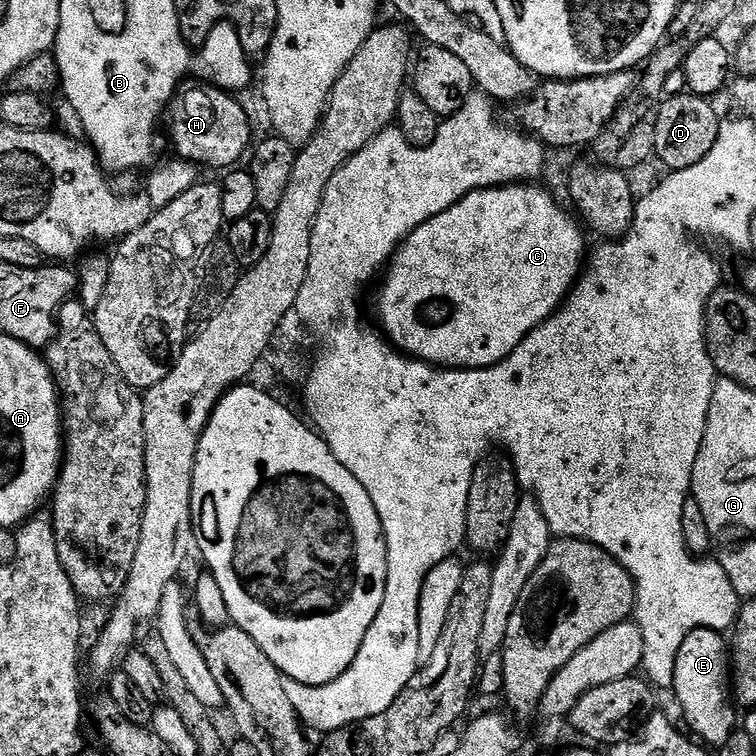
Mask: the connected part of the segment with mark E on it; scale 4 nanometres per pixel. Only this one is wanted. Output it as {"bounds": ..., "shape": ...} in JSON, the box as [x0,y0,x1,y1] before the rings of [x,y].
{"bounds":[671,628,738,750],"shape":[[[699,628],[686,634],[686,642],[682,642],[676,655],[671,687],[684,711],[685,722],[692,727],[691,735],[712,750],[719,750],[738,728],[737,709],[730,695],[730,644],[720,636],[723,635],[714,628]]]}

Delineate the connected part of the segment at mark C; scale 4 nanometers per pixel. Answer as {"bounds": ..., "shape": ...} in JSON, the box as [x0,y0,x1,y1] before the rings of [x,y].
{"bounds":[379,182,586,368],"shape":[[[525,182],[505,184],[503,188],[479,188],[476,192],[466,194],[466,198],[462,198],[454,206],[450,206],[450,210],[432,216],[425,224],[418,226],[396,249],[395,256],[386,268],[388,277],[380,288],[381,326],[379,327],[383,335],[405,356],[415,356],[416,359],[425,360],[427,364],[435,364],[438,368],[489,368],[506,359],[539,324],[556,315],[556,311],[567,300],[568,293],[575,288],[576,281],[582,275],[582,265],[586,260],[585,229],[571,211],[568,213],[566,209],[560,208],[559,202],[546,189],[536,187],[540,186]]]}

